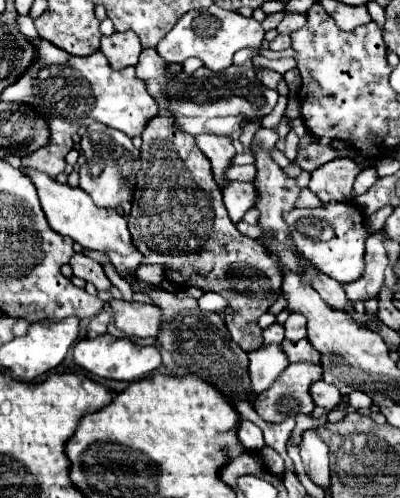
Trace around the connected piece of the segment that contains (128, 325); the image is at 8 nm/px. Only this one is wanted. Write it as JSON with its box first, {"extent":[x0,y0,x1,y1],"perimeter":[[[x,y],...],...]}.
{"extent":[109,300,163,338],"perimeter":[[[127,300],[109,302],[115,314],[115,326],[139,338],[157,338],[163,330],[163,312],[153,304],[139,304]]]}

